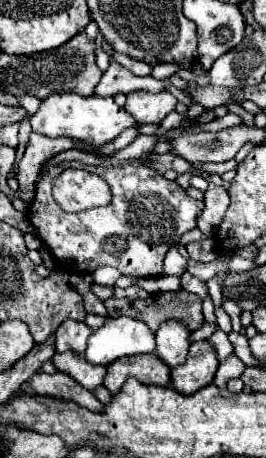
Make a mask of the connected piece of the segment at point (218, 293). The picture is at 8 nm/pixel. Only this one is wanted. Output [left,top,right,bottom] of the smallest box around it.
[206,277,224,309]

